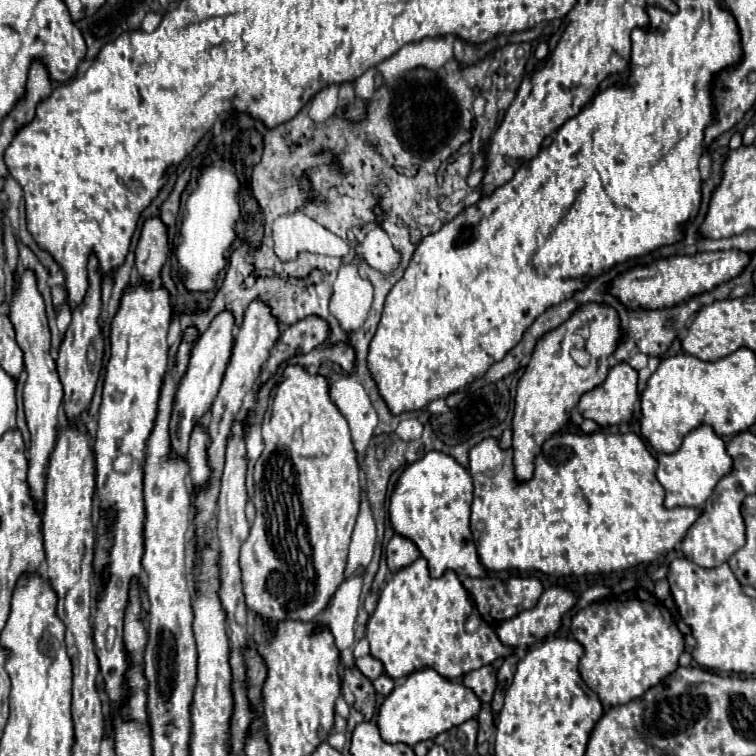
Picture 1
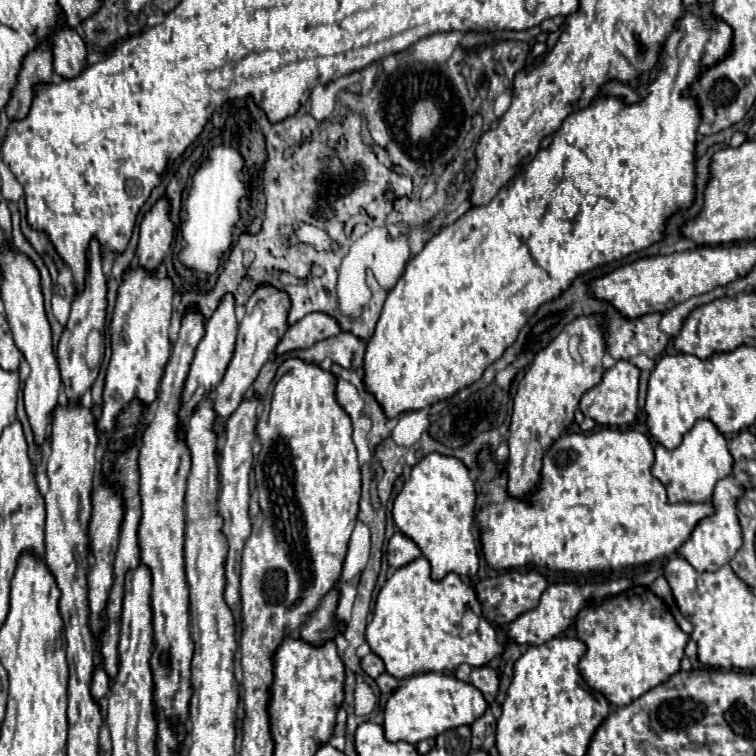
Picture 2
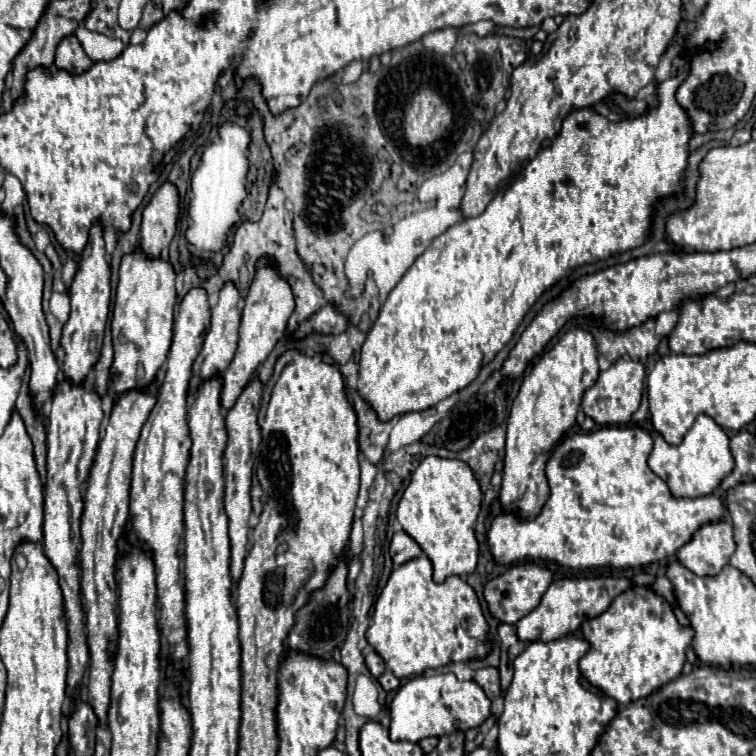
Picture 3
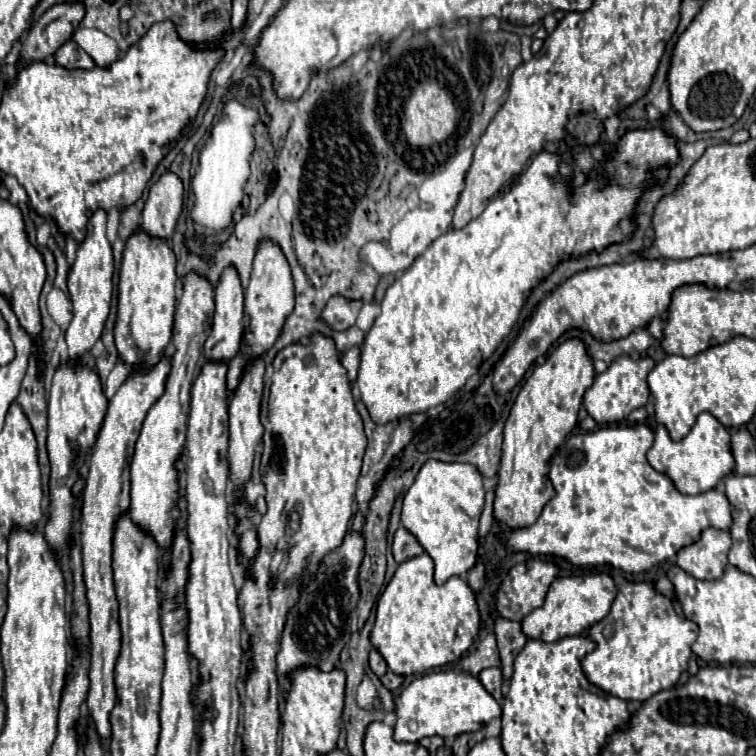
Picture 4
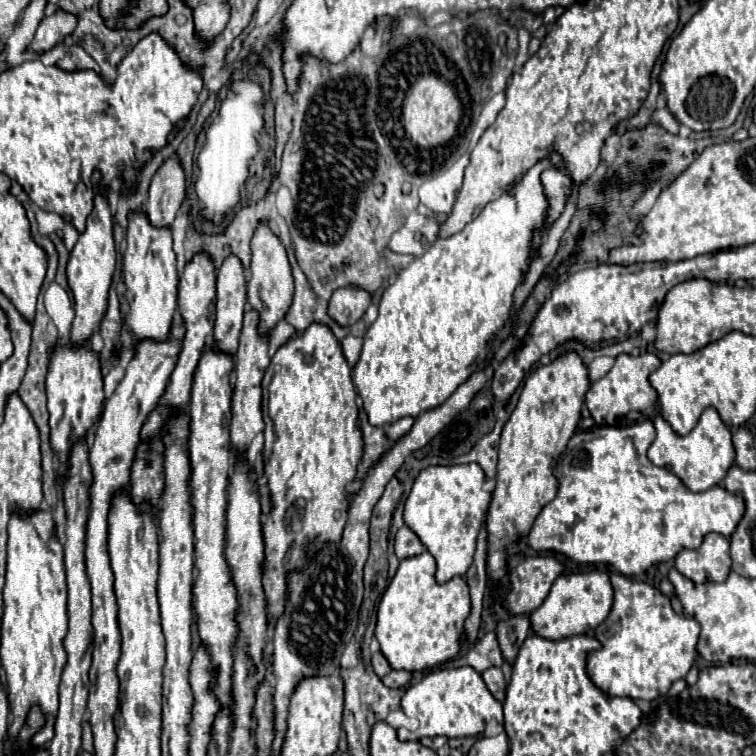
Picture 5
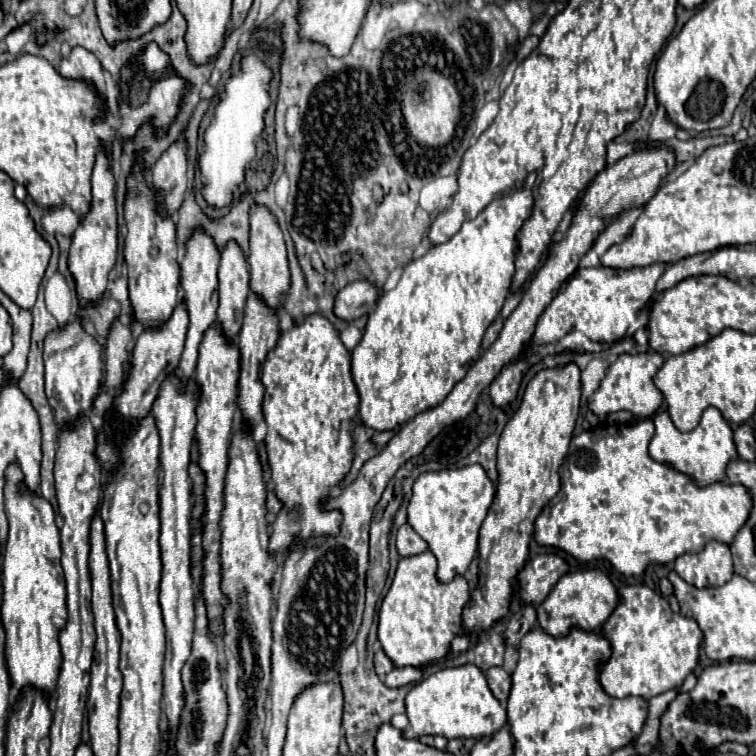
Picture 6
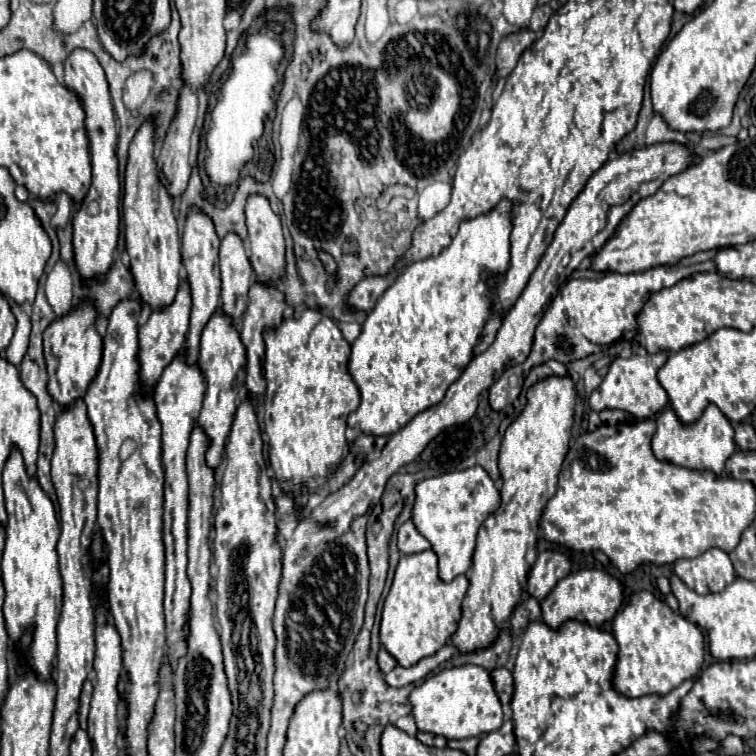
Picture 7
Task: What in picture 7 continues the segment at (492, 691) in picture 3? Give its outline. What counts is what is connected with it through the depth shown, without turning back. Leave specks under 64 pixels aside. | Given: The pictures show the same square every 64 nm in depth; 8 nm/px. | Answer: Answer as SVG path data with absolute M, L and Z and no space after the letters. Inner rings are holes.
M494 668L490 672L492 676L492 682L494 682L494 690L502 702L502 708L506 714L510 714L510 698L512 698L512 690L514 690L514 684L512 684L512 672L506 670L506 668Z

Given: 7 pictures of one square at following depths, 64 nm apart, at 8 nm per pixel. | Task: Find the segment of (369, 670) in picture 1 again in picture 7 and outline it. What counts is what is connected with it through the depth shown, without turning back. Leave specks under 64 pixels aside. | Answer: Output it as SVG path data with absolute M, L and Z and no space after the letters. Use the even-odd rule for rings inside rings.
M380 648L380 652L378 652L378 666L380 666L382 674L388 674L396 666L396 660L384 648Z

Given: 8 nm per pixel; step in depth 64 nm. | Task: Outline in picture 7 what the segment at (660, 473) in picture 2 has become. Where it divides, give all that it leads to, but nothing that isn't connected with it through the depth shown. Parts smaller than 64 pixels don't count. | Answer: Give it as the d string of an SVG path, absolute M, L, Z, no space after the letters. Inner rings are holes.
M710 404L702 416L692 424L692 426L682 426L676 420L676 414L666 408L656 416L656 434L652 438L652 452L658 460L688 468L688 470L698 470L698 472L714 472L716 476L722 474L724 464L728 460L728 456L732 456L732 452L736 452L736 444L734 444L734 428L730 424L730 420L718 410L718 406Z

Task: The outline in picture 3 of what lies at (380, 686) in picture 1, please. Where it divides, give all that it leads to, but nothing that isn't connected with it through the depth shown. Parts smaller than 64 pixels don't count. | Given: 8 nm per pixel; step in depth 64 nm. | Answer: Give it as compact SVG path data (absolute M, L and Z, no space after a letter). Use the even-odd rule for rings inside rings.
M386 670L386 672L378 678L378 682L380 682L380 686L382 686L386 692L392 692L392 690L396 690L396 688L400 686L400 680L398 680L390 670Z

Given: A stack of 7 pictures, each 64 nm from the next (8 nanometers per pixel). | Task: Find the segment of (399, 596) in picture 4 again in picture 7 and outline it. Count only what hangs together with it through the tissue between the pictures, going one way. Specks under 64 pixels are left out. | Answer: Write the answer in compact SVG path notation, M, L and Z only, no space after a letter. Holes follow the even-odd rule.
M424 550L420 554L410 554L402 556L394 574L394 582L390 588L390 594L384 600L382 608L382 624L380 624L380 642L382 646L396 658L400 666L414 666L426 656L434 656L456 632L458 620L460 620L460 604L466 596L468 590L468 578L466 576L456 576L452 582L442 582L438 578L438 568L436 568L436 554L432 550Z

